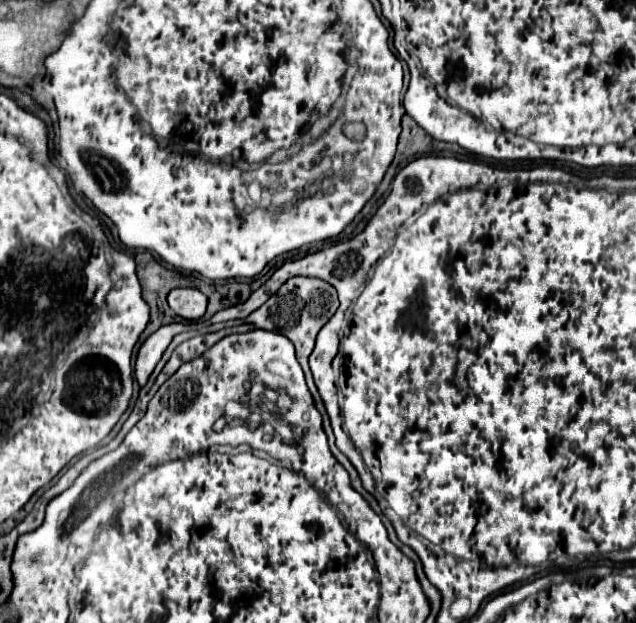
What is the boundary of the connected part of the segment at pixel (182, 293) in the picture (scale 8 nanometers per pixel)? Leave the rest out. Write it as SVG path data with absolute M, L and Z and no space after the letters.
M173 289L167 301L179 317L189 321L203 317L207 309L207 297L199 289Z

